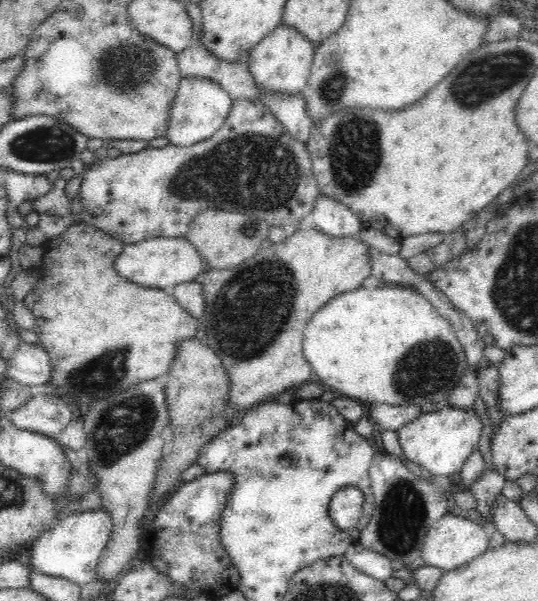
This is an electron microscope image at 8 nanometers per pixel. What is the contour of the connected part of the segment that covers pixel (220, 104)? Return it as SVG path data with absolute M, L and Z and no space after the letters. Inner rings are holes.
M201 78L180 80L175 99L169 106L167 133L164 133L163 137L169 139L169 144L180 147L190 147L211 138L219 128L223 128L232 104L233 101L228 94L219 87L219 84L211 83L211 80Z

